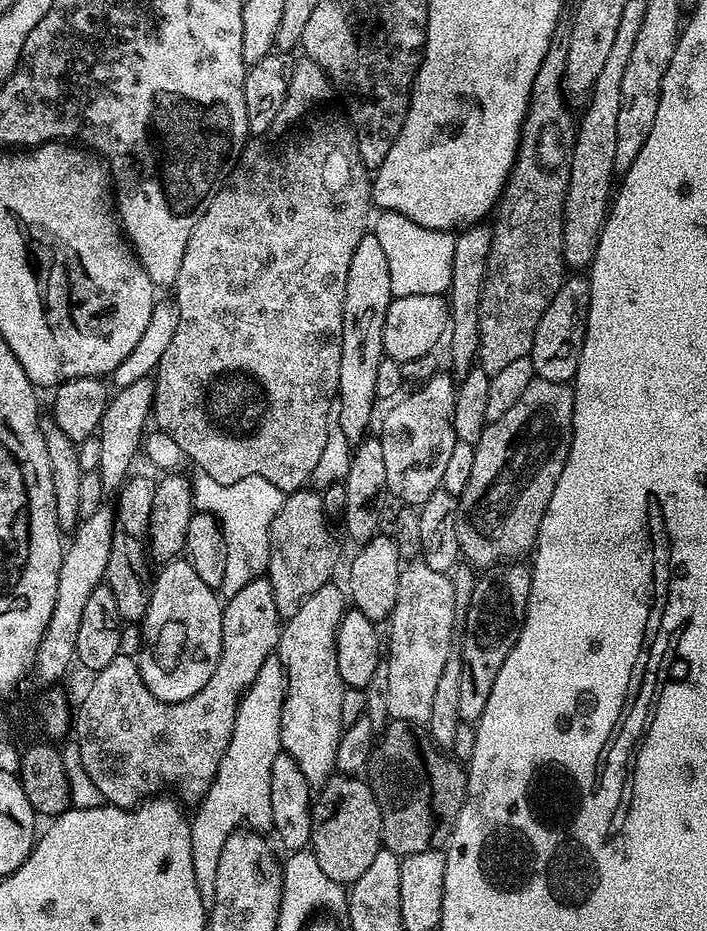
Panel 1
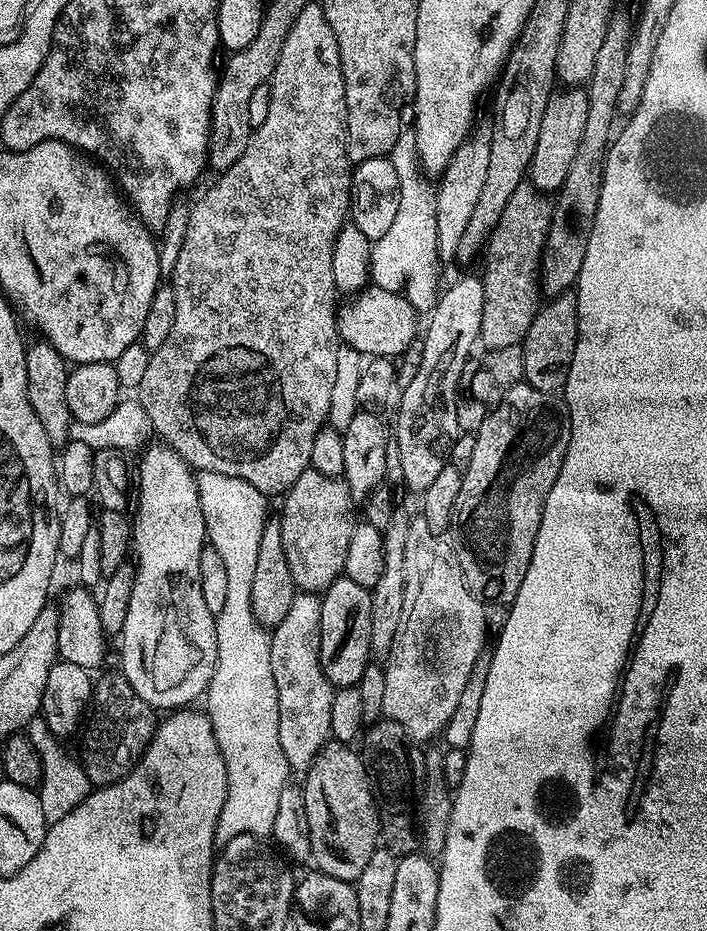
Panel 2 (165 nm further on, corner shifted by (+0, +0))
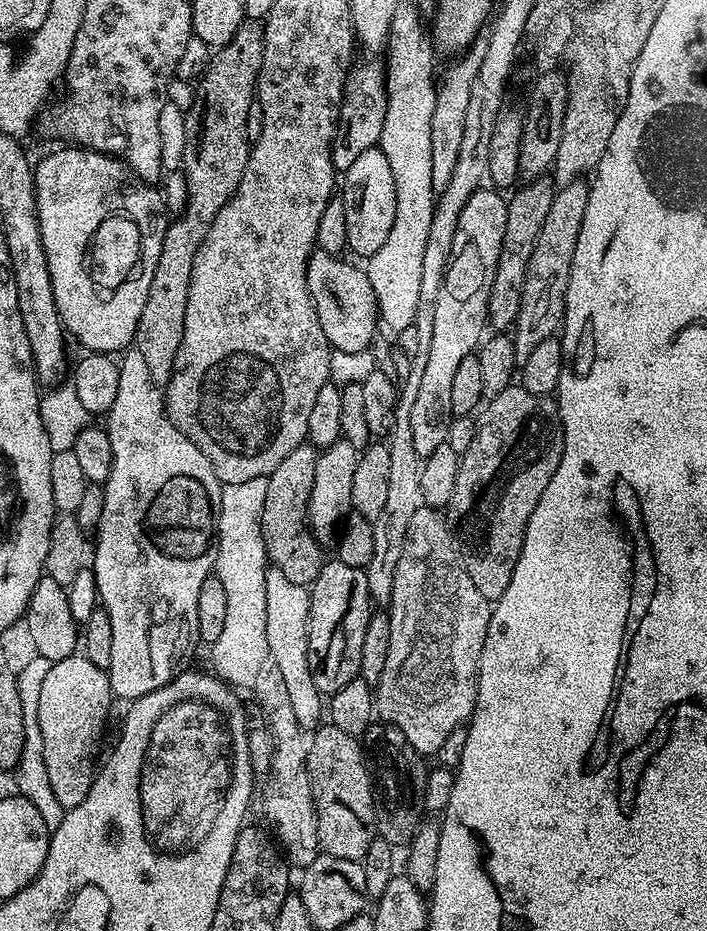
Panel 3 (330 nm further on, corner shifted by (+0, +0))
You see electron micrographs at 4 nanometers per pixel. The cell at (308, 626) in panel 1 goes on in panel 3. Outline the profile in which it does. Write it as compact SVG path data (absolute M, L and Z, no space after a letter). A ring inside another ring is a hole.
M269 570L266 574L266 642L270 660L277 664L287 693L290 694L291 709L304 728L315 729L321 723L322 693L310 678L308 661L308 623L310 622L311 591L298 582L290 582L286 574Z

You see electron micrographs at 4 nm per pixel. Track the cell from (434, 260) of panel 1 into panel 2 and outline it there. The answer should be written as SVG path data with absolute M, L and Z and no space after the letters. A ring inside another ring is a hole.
M412 130L401 132L390 153L394 170L400 183L398 214L394 223L382 238L372 245L371 283L382 290L399 292L416 307L417 313L428 314L436 307L441 291L440 267L442 261L438 248L438 218L436 217L437 193L421 178L419 157L416 154L416 133Z

